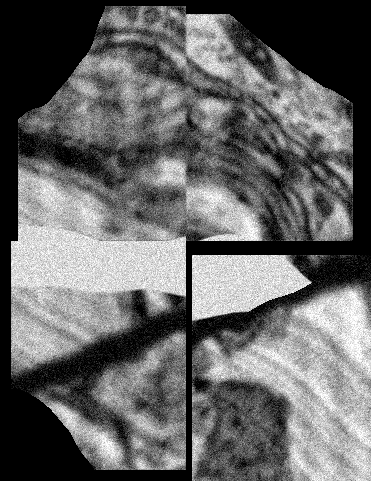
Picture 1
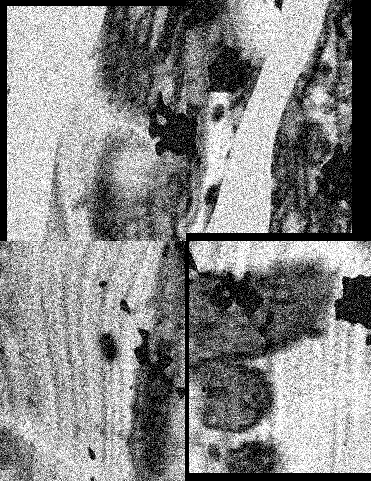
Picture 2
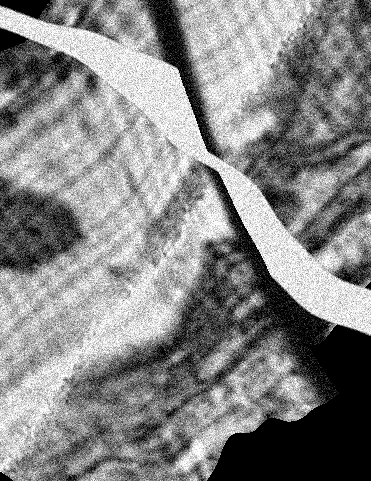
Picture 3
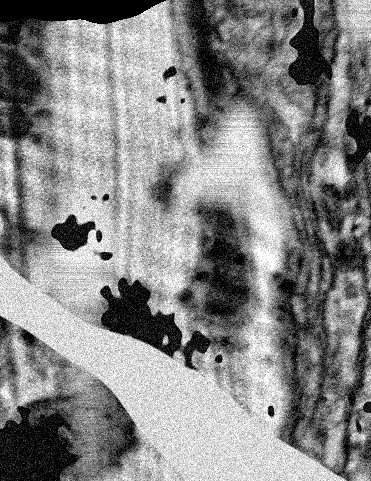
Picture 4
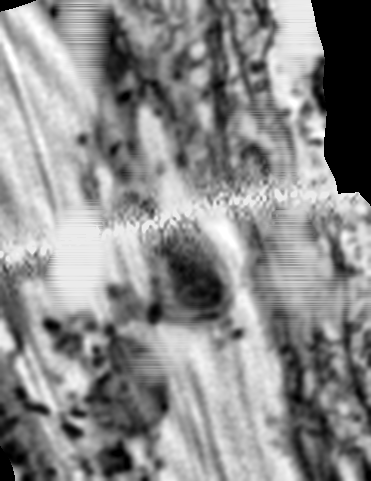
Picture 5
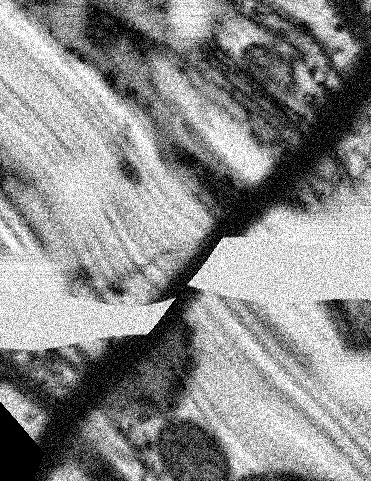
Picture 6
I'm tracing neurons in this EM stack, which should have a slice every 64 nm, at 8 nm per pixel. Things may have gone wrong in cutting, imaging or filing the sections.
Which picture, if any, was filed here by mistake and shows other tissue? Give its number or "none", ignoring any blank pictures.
none

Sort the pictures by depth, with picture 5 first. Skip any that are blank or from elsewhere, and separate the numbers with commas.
5, 1, 4, 6, 3, 2

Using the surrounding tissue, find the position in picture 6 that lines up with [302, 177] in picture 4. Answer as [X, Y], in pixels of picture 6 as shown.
[221, 59]

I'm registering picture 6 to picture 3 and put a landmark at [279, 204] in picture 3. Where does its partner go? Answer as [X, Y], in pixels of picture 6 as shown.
[254, 59]

